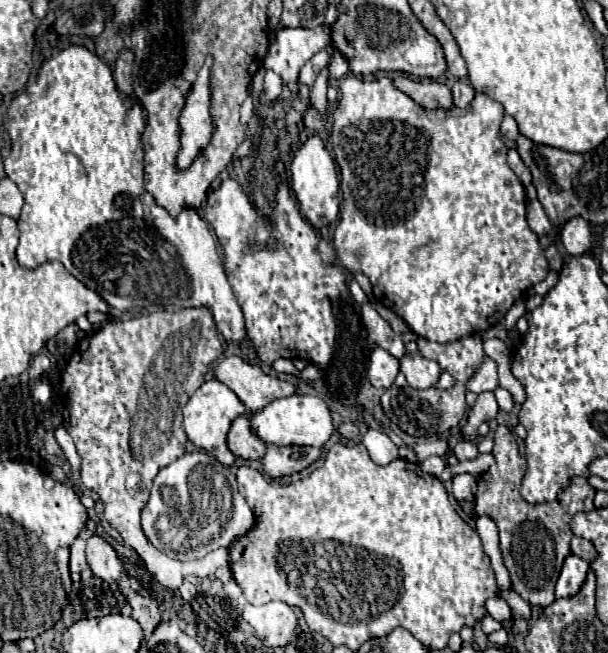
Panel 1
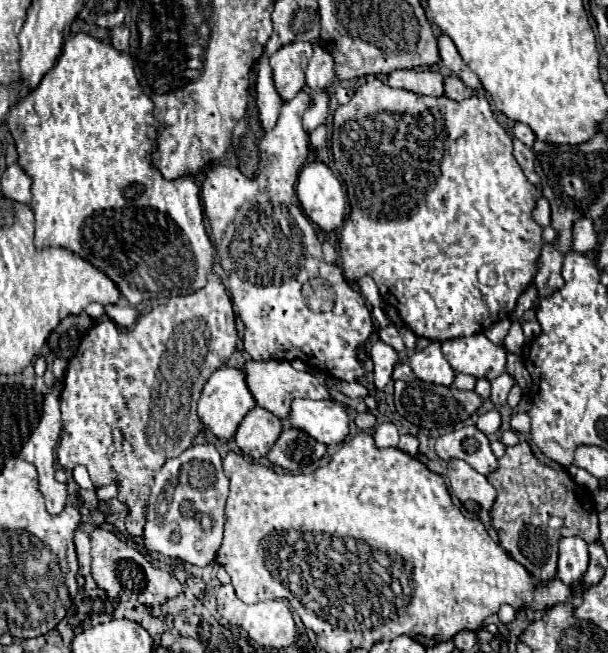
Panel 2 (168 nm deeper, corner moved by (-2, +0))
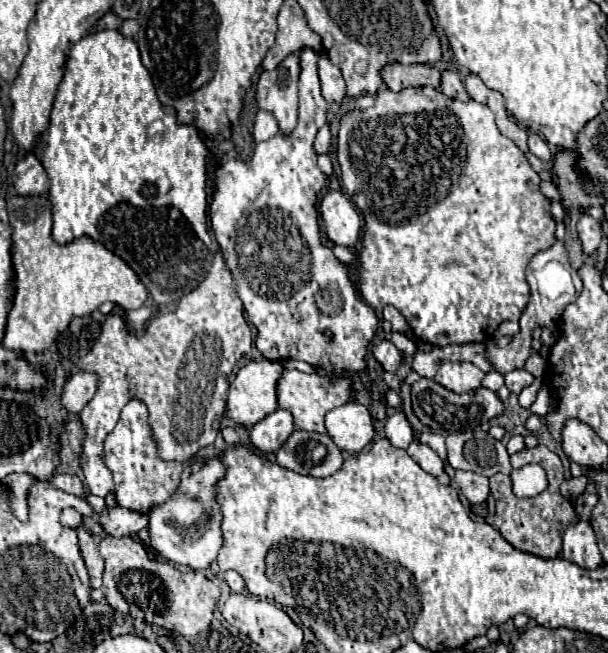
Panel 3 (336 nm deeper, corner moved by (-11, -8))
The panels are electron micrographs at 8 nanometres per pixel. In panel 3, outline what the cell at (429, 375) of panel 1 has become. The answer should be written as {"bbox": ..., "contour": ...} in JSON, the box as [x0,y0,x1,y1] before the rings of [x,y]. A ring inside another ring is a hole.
{"bbox":[433,361,485,393],"contour":[[[459,361],[459,363],[439,363],[439,371],[435,373],[433,381],[453,393],[469,393],[481,385],[483,377],[485,373],[479,367],[475,367],[473,363]]]}

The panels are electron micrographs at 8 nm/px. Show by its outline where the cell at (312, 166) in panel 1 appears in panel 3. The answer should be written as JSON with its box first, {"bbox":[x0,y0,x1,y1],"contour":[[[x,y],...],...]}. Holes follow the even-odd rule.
{"bbox":[319,189,361,247],"contour":[[[329,189],[319,199],[319,213],[325,223],[327,237],[335,245],[353,247],[361,233],[361,217],[357,207],[341,191]]]}

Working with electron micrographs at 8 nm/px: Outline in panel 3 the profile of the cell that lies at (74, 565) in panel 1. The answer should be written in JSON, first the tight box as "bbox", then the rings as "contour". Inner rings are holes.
{"bbox":[77,527,103,589],"contour":[[[83,527],[77,529],[79,535],[79,547],[81,547],[81,555],[85,559],[85,565],[89,577],[91,577],[91,587],[99,589],[101,587],[101,575],[103,575],[103,559],[99,555],[99,549],[91,537],[91,533],[87,533]]]}

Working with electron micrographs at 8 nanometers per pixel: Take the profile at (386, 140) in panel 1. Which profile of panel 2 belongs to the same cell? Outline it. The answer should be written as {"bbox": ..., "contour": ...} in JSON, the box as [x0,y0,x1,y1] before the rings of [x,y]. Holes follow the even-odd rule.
{"bbox":[332,77,544,343],"contour":[[[370,77],[346,105],[340,105],[334,111],[332,157],[334,157],[334,165],[340,173],[340,177],[346,183],[348,199],[352,205],[352,213],[342,227],[342,239],[340,239],[342,271],[344,271],[348,281],[358,281],[360,277],[370,275],[374,279],[374,283],[378,285],[380,295],[398,309],[404,325],[414,335],[430,339],[430,341],[442,343],[442,341],[456,339],[462,335],[484,333],[498,319],[506,319],[512,315],[516,299],[522,295],[522,291],[530,285],[530,281],[538,273],[536,259],[540,255],[544,241],[542,241],[542,227],[536,221],[532,221],[532,211],[536,207],[536,195],[534,195],[536,189],[532,183],[528,183],[522,167],[514,159],[512,137],[494,119],[492,109],[490,109],[484,95],[472,95],[464,101],[452,101],[446,95],[424,97],[424,95],[416,95],[416,93],[406,91],[406,89],[392,89],[386,83],[382,83],[380,79]],[[484,267],[490,267],[494,271],[494,279],[490,283],[482,283],[478,277],[478,273]]]}

